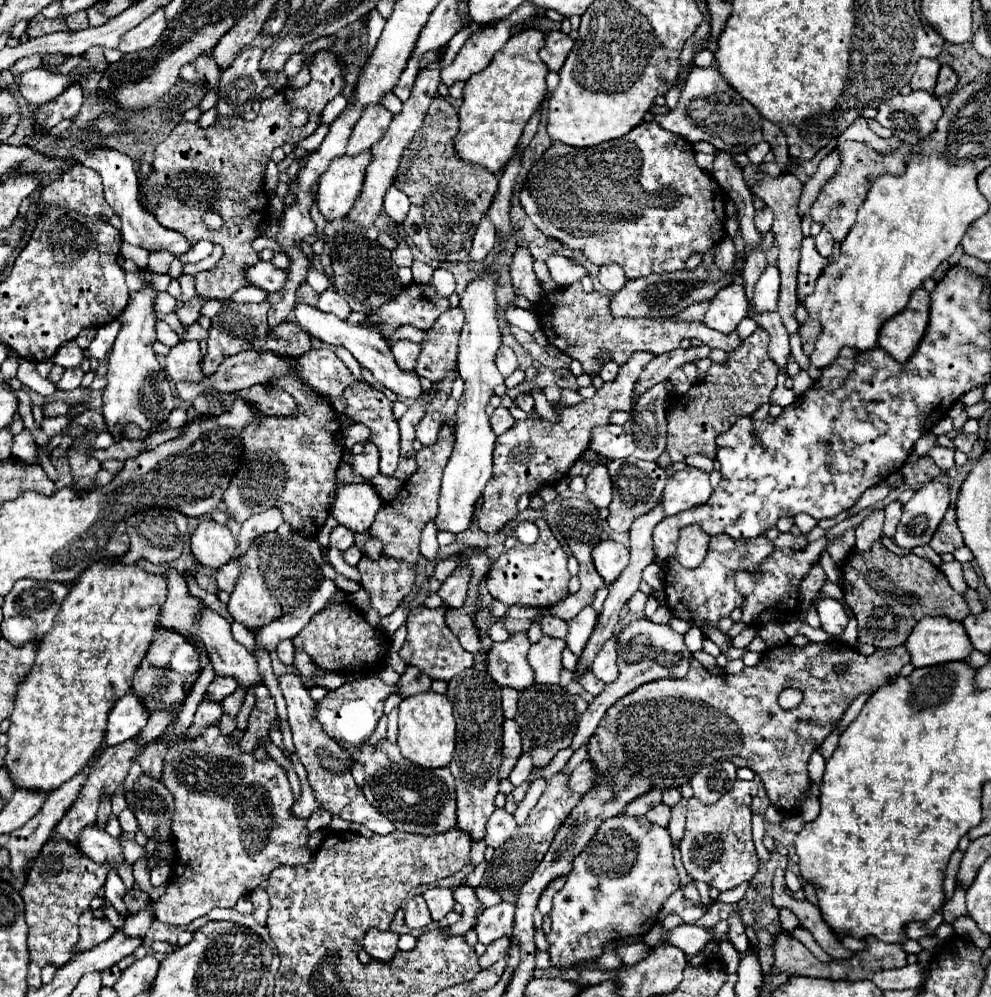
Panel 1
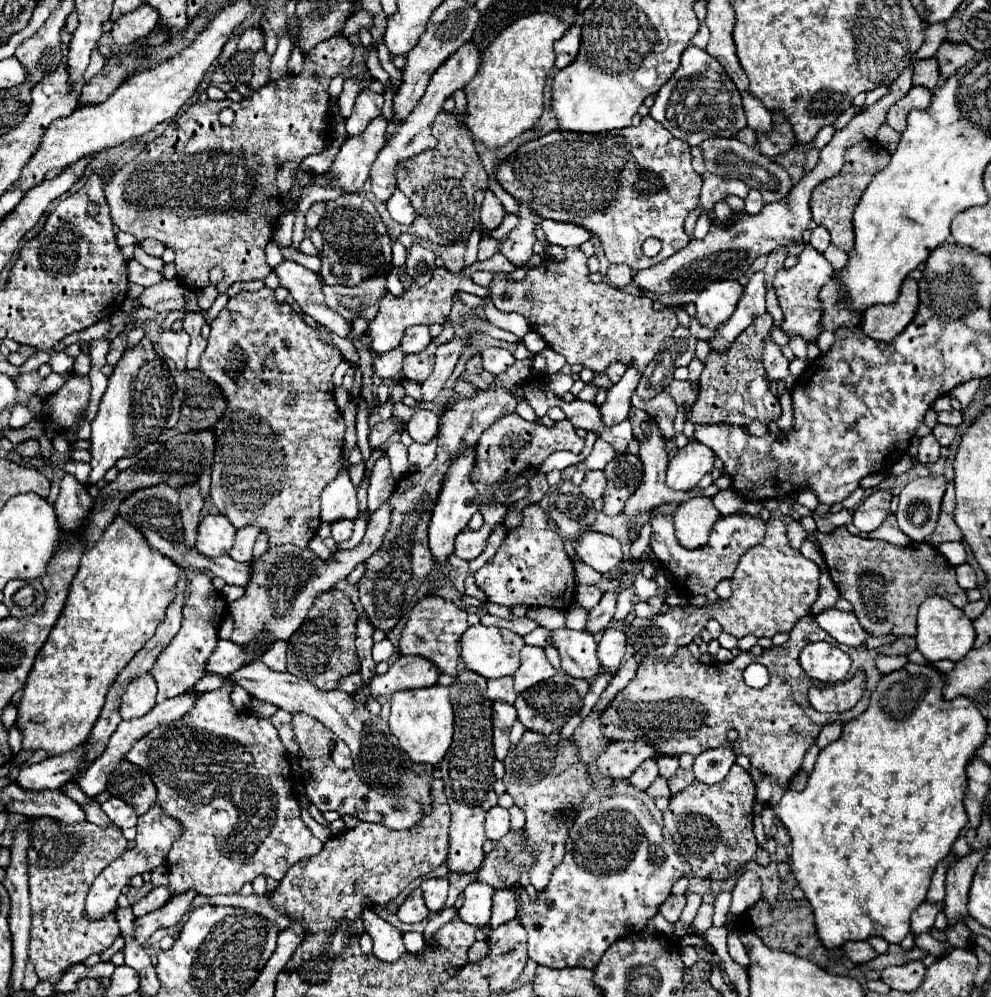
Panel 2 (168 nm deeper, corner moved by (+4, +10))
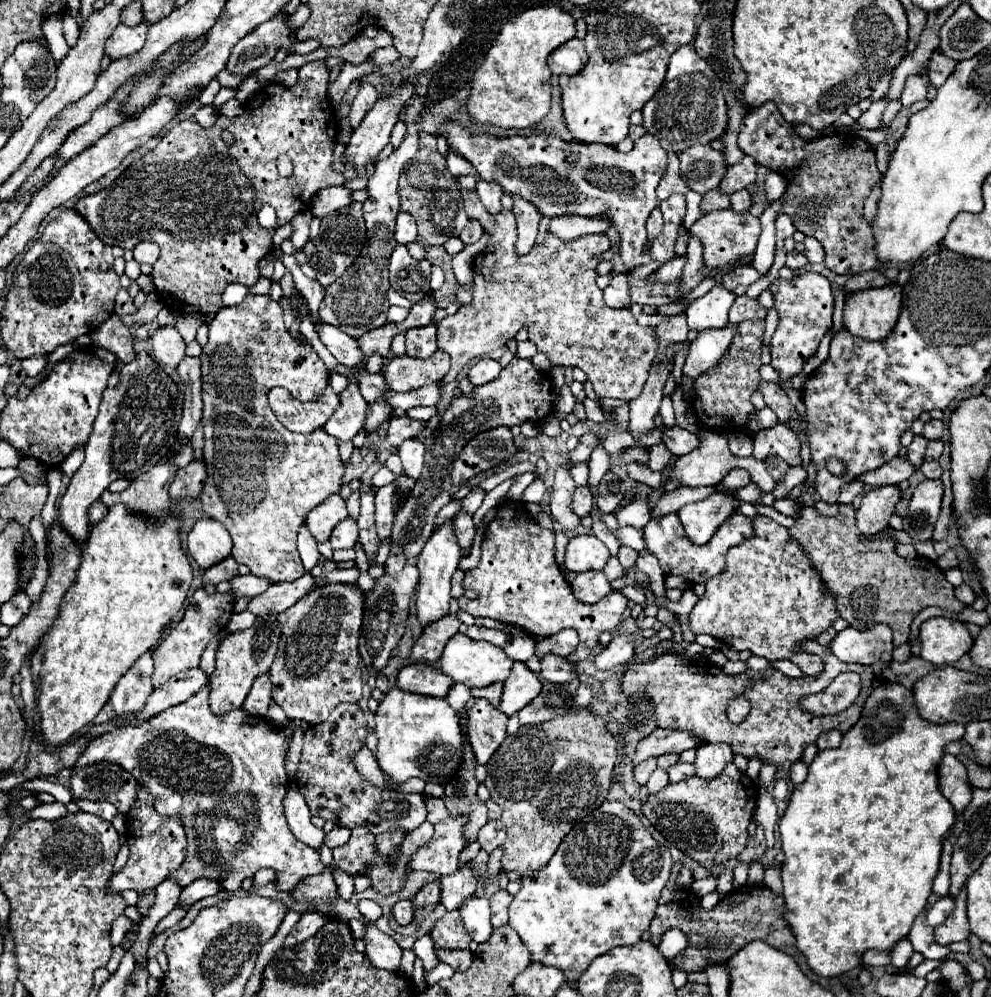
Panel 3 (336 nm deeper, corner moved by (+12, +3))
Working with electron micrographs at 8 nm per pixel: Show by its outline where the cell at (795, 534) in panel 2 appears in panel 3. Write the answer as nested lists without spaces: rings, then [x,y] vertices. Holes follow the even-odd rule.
[[[848,505],[838,507],[838,515],[834,517],[824,517],[816,511],[816,507],[804,507],[800,513],[800,519],[794,523],[790,529],[790,535],[796,537],[812,557],[816,569],[824,577],[826,585],[836,593],[840,617],[850,623],[850,627],[866,631],[876,623],[886,623],[892,627],[894,633],[894,645],[904,645],[910,637],[910,625],[914,617],[924,609],[924,607],[940,607],[952,613],[958,613],[964,609],[964,605],[954,597],[954,587],[946,581],[944,573],[926,557],[916,557],[916,559],[904,559],[896,553],[898,541],[892,537],[864,537],[858,527],[856,527],[856,509]]]

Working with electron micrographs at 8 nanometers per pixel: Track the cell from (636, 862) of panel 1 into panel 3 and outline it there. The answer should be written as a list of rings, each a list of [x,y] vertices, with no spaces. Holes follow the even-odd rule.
[[[606,801],[564,837],[544,869],[522,877],[522,887],[510,903],[510,927],[516,929],[534,961],[558,967],[568,981],[578,981],[598,955],[604,955],[612,947],[640,941],[640,935],[654,917],[660,891],[670,877],[670,867],[670,851],[654,841],[638,815],[624,803]]]

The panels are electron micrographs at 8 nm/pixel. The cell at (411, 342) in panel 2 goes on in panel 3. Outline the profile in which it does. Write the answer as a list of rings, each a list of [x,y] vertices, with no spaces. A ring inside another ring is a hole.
[[[436,323],[406,331],[406,355],[420,357],[420,359],[432,357],[438,349],[436,347],[436,335],[438,335]]]

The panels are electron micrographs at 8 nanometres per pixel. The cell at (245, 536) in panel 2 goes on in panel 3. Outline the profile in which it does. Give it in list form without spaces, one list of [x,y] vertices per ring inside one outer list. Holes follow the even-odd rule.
[[[228,557],[226,561],[222,561],[222,563],[218,563],[218,565],[210,567],[210,569],[206,569],[202,583],[216,587],[218,583],[230,581],[232,577],[236,577],[236,573],[238,573],[238,563],[234,561],[234,557]]]

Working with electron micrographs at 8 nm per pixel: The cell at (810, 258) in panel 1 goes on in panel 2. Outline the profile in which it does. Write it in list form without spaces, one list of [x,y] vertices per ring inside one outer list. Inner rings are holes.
[[[804,244],[804,250],[800,254],[800,260],[796,266],[792,268],[782,268],[776,278],[774,278],[774,288],[776,288],[776,294],[778,294],[778,302],[780,302],[780,308],[784,310],[784,324],[782,324],[782,330],[788,334],[788,336],[802,336],[806,342],[812,340],[812,338],[818,338],[820,334],[820,328],[818,328],[818,322],[820,322],[820,304],[818,304],[818,292],[820,288],[832,280],[834,276],[834,268],[830,266],[830,262],[820,254],[816,252],[816,248],[812,244]]]

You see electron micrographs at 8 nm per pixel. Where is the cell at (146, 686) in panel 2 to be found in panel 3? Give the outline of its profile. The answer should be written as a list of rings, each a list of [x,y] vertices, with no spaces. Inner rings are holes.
[[[148,651],[136,659],[136,663],[128,669],[124,677],[120,677],[110,699],[116,715],[130,715],[144,707],[148,695],[154,689],[150,683],[152,671],[154,671],[154,661],[152,653]]]

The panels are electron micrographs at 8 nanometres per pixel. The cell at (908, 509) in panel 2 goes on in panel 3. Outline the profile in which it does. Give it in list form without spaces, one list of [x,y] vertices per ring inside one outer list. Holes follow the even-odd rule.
[[[926,479],[922,481],[910,499],[908,515],[904,517],[904,531],[916,541],[932,539],[934,523],[940,515],[942,503],[942,481],[940,479]]]

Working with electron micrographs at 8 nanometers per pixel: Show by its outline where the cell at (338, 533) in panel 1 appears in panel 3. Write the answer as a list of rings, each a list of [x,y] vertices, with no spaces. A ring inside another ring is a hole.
[[[348,517],[340,525],[336,525],[336,529],[332,531],[332,537],[330,537],[330,543],[334,549],[354,547],[356,541],[358,541],[358,525],[352,517]]]

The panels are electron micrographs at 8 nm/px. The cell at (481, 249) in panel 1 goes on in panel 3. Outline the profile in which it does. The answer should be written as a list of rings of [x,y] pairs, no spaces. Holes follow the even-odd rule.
[[[480,179],[480,181],[476,183],[476,193],[478,193],[480,201],[484,203],[484,207],[488,209],[488,213],[500,213],[500,211],[502,211],[500,197],[504,195],[504,191],[500,189],[500,185],[488,183],[488,181]]]

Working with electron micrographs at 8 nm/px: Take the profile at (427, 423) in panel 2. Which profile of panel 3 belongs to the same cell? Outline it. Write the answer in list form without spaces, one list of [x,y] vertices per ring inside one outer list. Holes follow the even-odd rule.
[[[408,439],[400,445],[400,459],[402,459],[402,467],[404,473],[412,479],[418,481],[422,467],[424,467],[424,443],[418,439]]]

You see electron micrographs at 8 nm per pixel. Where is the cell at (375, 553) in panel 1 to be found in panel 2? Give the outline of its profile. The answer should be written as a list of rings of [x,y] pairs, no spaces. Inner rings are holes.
[[[382,504],[368,522],[366,536],[362,542],[352,550],[338,550],[332,554],[330,560],[318,558],[308,546],[300,550],[300,546],[272,546],[256,560],[250,560],[250,580],[244,586],[244,596],[230,604],[230,616],[234,618],[234,634],[230,636],[236,644],[246,644],[262,632],[270,632],[270,642],[288,640],[304,622],[312,602],[322,594],[328,592],[336,582],[344,580],[356,564],[368,560],[380,546],[382,538],[390,526],[392,508]]]

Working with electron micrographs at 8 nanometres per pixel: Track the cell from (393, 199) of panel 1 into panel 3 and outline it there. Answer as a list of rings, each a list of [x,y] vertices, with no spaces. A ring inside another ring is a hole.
[[[398,213],[396,219],[396,233],[394,233],[396,241],[400,245],[410,245],[418,239],[418,231],[416,231],[416,221],[412,215],[408,213]]]

